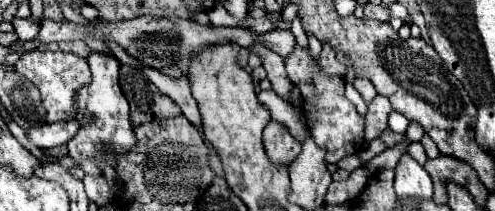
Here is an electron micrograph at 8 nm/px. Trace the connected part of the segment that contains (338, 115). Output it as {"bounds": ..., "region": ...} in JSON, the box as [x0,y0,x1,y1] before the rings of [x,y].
{"bounds":[285,46,363,163],"region":[[[295,46],[295,52],[285,58],[285,68],[289,80],[299,86],[303,96],[303,118],[307,122],[307,128],[319,147],[325,147],[325,158],[328,163],[337,163],[343,156],[353,154],[353,146],[363,144],[363,118],[357,114],[355,106],[345,98],[343,94],[343,76],[325,76],[319,70],[317,60],[311,62],[309,50]]]}

